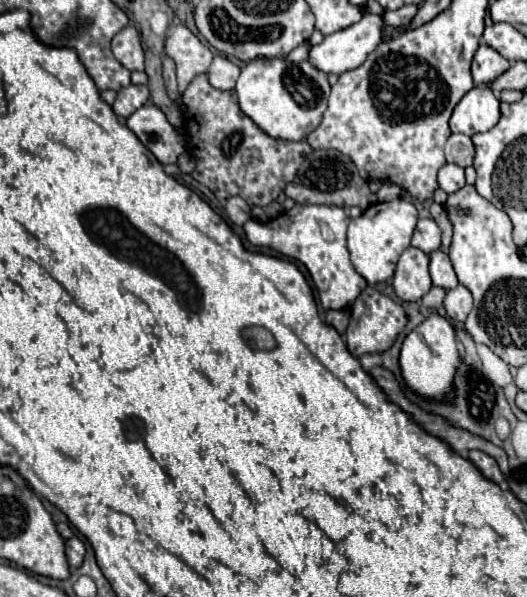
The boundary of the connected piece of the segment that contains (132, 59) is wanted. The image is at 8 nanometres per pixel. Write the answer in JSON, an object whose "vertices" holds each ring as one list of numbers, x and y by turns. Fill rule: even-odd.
{"vertices":[[128,25,112,39,114,57,130,71,144,71,144,51,140,45,138,31]]}

